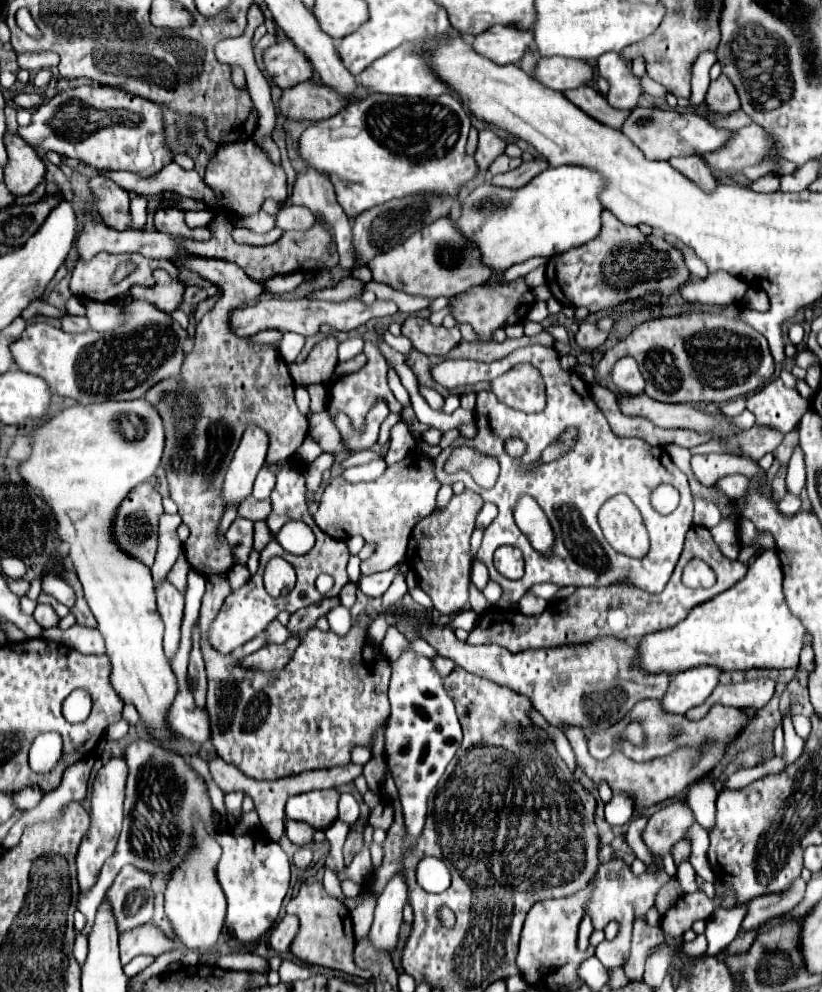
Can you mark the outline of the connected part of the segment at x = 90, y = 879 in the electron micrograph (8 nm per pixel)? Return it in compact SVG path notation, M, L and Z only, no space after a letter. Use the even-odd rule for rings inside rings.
M113 757L107 761L95 775L93 791L91 791L91 825L85 837L81 839L79 853L77 853L77 871L79 871L79 885L81 889L87 889L95 883L103 863L115 855L117 839L121 831L123 821L123 791L125 791L125 779L127 779L127 765L121 757Z

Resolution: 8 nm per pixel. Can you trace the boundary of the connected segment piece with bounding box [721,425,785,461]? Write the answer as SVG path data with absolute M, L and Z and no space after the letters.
M753 425L749 431L739 435L739 439L721 439L721 443L725 443L727 449L741 449L751 459L757 461L765 453L773 453L781 445L783 437L785 435L781 431L777 431L777 429Z

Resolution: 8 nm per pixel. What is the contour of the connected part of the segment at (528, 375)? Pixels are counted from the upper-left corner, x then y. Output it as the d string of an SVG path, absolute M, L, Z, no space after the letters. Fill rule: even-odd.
M517 365L509 369L503 377L495 379L495 383L478 383L472 386L462 386L455 390L459 393L475 391L478 393L484 389L493 389L493 393L509 407L525 411L525 413L537 413L545 407L545 391L543 391L543 379L539 371L531 365Z

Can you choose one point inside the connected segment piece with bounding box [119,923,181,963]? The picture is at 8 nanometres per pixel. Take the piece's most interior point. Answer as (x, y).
(147, 940)

